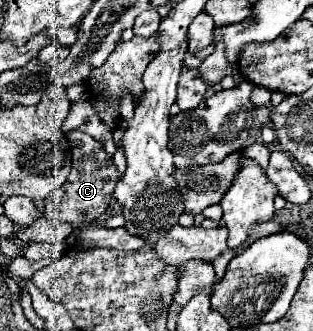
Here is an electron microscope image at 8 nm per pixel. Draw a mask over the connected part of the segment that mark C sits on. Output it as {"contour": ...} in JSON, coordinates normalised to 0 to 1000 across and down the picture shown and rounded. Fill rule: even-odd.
{"contour":[[[236,390],[211,414],[230,444],[230,517],[211,553],[141,601],[141,619],[147,619],[147,656],[166,674],[185,674],[192,662],[217,668],[230,686],[256,686],[262,674],[281,674],[300,656],[313,656],[345,625],[351,589],[364,583],[364,565],[377,553],[377,517],[364,486],[345,480],[345,468],[332,462],[326,438],[300,426],[288,408],[262,402],[256,390]]]}

